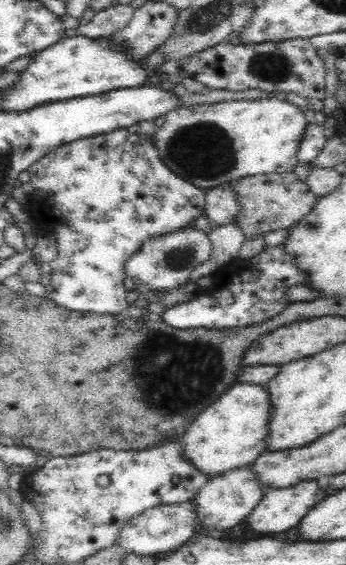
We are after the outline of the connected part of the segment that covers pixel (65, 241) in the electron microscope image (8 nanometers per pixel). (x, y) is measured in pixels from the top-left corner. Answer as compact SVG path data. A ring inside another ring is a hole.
M127 128L115 129L108 133L99 133L98 135L83 137L82 139L76 139L76 141L60 145L60 147L56 147L52 152L46 153L44 157L40 157L40 160L36 161L36 163L32 163L32 166L28 166L27 171L29 173L30 185L32 185L32 192L28 196L26 207L32 219L32 225L36 228L36 233L39 236L49 235L53 237L57 249L57 256L54 258L54 261L51 261L39 282L48 290L49 300L72 311L90 312L102 315L126 314L127 308L129 307L126 297L128 291L122 284L122 280L125 278L123 267L126 258L131 256L137 249L140 249L140 245L143 244L143 241L166 232L174 231L175 229L180 229L183 225L194 221L198 215L205 211L203 205L206 189L200 189L193 183L184 181L184 178L178 177L176 173L172 172L172 170L163 163L150 137L143 137L139 132L130 132Z

